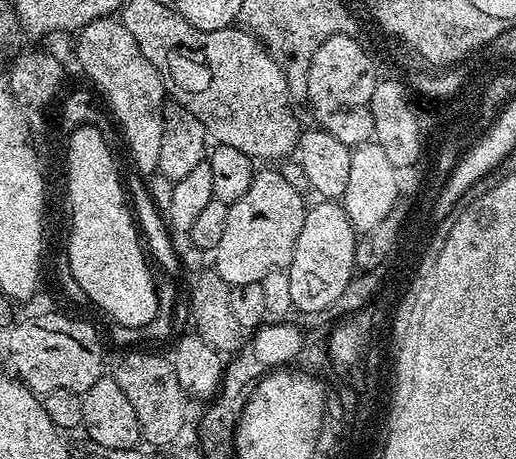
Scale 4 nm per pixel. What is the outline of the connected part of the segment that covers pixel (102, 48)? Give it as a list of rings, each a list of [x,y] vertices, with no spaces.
[[[118,18],[93,20],[76,36],[78,39],[78,64],[86,76],[102,91],[105,107],[118,119],[130,156],[145,174],[158,172],[160,162],[160,134],[162,133],[162,106],[167,103],[168,91],[162,83],[157,67],[144,58],[136,39]]]

